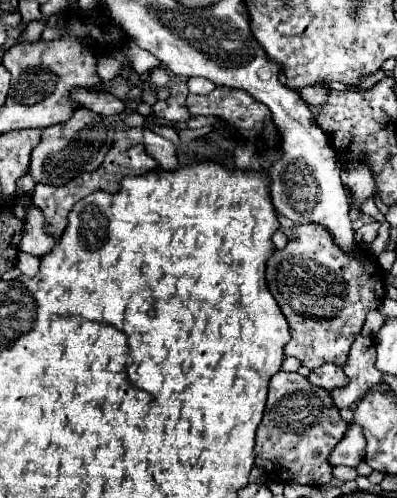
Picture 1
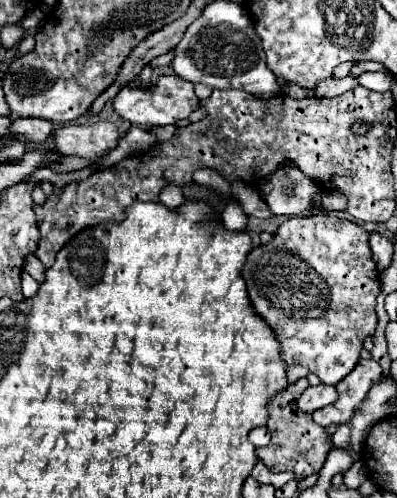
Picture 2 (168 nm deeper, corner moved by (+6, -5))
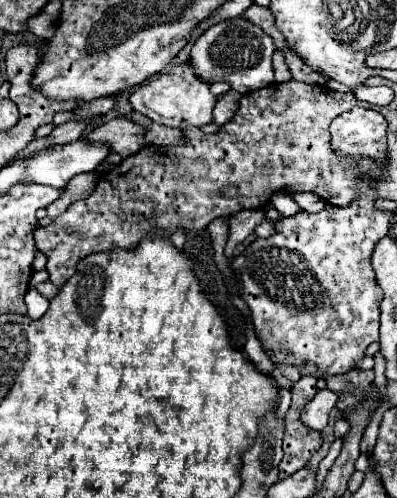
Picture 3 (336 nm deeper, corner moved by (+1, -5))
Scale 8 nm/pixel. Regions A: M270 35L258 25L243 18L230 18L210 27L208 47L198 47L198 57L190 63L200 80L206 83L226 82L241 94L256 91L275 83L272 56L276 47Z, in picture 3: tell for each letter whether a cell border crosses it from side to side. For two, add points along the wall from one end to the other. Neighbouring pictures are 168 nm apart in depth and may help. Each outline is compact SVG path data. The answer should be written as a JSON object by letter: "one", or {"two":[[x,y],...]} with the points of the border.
{"A":"one"}

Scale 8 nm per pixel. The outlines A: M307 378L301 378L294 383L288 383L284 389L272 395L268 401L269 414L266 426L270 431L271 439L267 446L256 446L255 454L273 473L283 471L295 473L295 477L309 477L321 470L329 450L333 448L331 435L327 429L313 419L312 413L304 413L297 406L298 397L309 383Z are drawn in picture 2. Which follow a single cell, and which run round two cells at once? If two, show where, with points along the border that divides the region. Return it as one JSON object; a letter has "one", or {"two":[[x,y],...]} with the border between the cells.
{"A":"one"}

